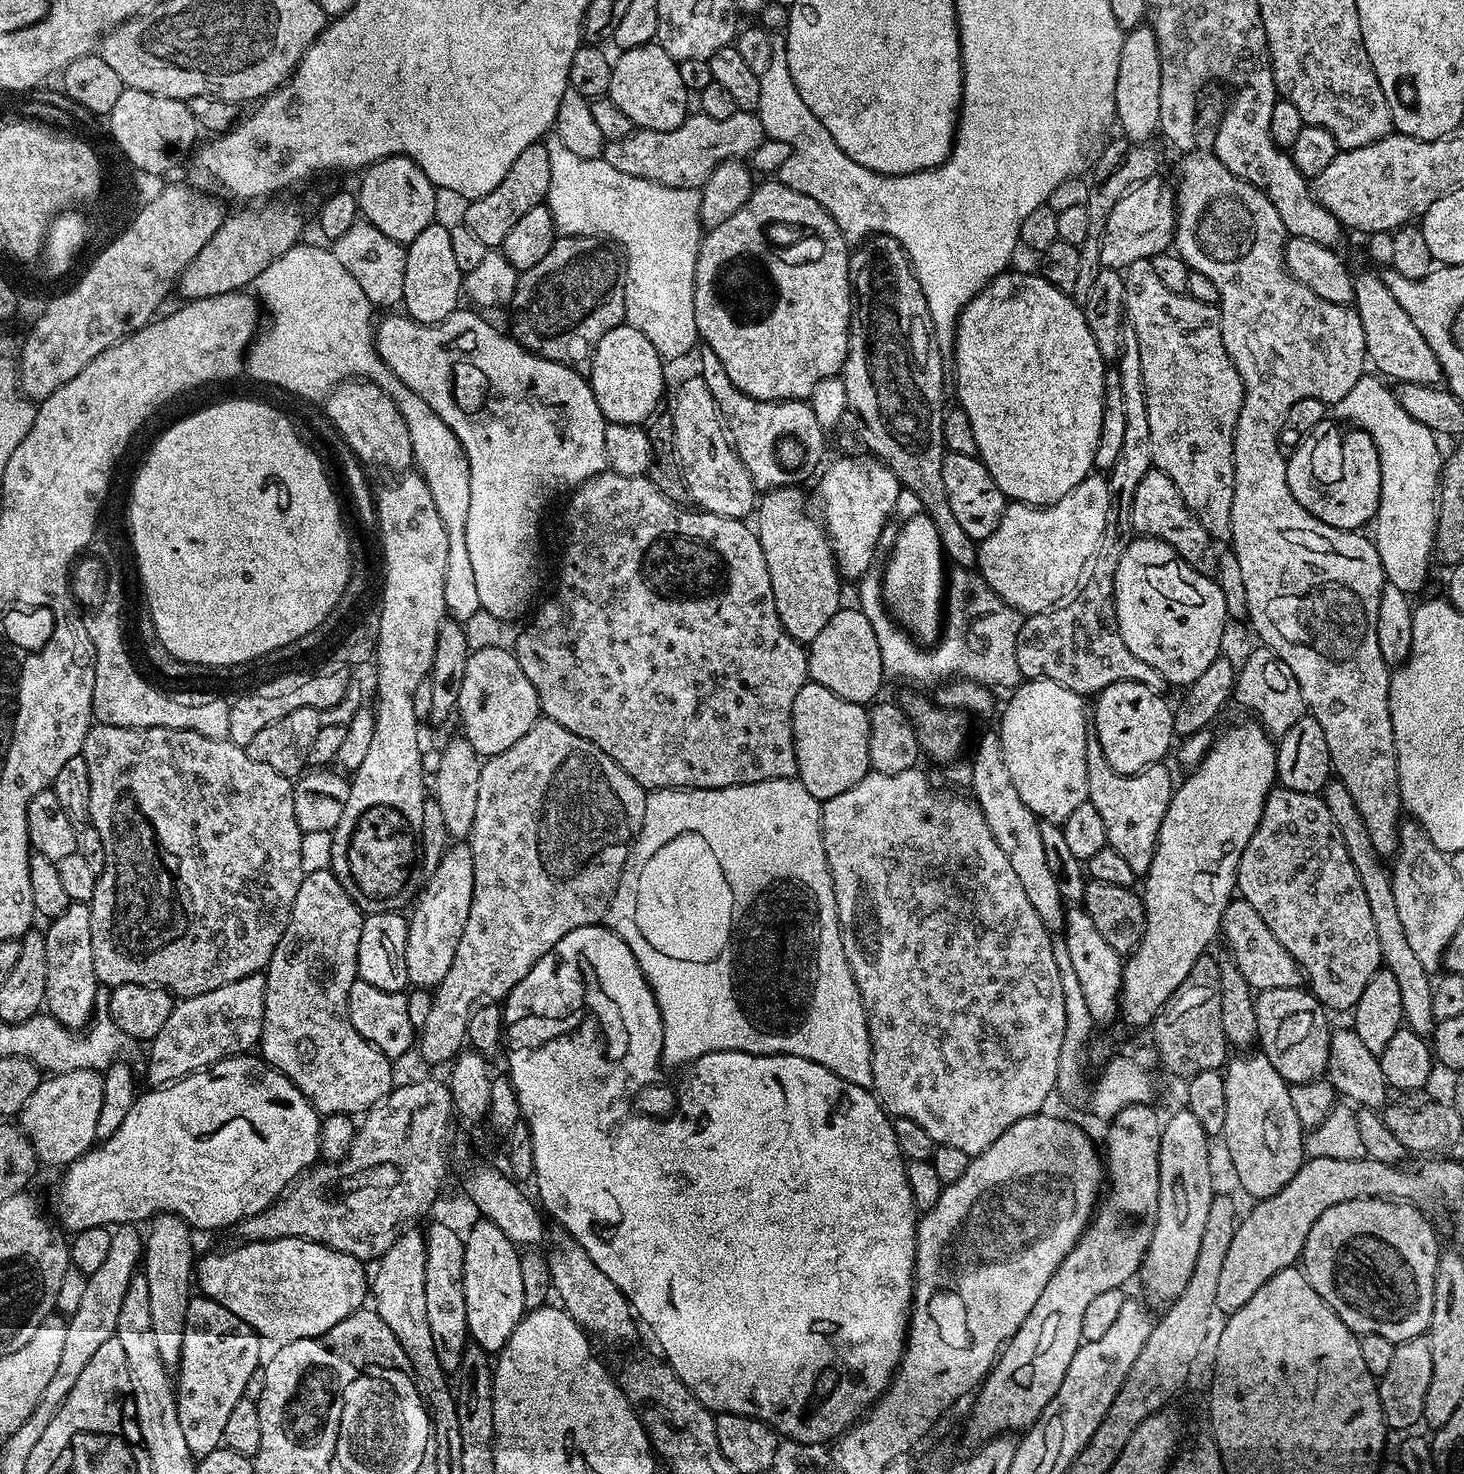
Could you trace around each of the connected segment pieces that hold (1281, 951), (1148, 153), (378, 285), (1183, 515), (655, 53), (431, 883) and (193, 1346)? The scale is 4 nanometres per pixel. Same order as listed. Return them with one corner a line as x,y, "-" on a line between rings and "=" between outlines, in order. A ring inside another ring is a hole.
1243,898
1229,899
1222,914
1220,932
1222,940
1224,936
1229,950
1232,951
1229,952
1230,959
1234,961
1236,969
1240,971
1242,978
1246,978
1246,982
1253,990
1290,990
1305,983
1306,977
1296,959
1290,954
1290,950
1286,950
1286,946
1282,946
1282,942
1278,942
1278,938
1270,934
1270,926
1262,922
1258,910
1254,910
1250,902
=
1118,138
1113,144
1104,148
1104,153
1096,160
1092,168
1090,183
1088,185
1088,200
1084,204
1086,214
1089,215
1089,234
1086,242
1079,244
1080,257
1078,258
1078,274
1074,278
1074,290
1071,295
1076,298
1083,298
1090,290
1094,278
1098,278
1101,270
1099,252
1101,246
1102,230
1106,218
1110,218
1110,210
1114,210
1116,200
1123,196
1129,188
1142,183
1146,178
1157,175
1156,152
1151,146
1143,143
1129,143
1124,138
=
354,222
348,224
346,234
338,238
332,245
333,254
350,270
354,282
362,286
362,291
373,306
380,304
399,305
404,298
404,279
406,278
406,251
405,245
394,242
382,234
373,224
367,222
=
1148,471
1146,478
1142,478
1142,482
1138,482
1138,486
1131,489
1130,496
1132,496
1133,533
1153,536
1155,540
1174,546
1177,554
1203,576
1212,576
1215,573
1217,549
1214,547
1212,536
1202,526
1202,522
1194,518
1182,494
1178,494
1178,486
1170,482
1166,473
=
653,42
643,44
637,48
626,48
619,53
620,57
615,57
612,66
612,77
608,87
608,96
630,118
636,128
649,128
650,130
674,130
689,115
688,100
690,94
686,86
682,86
682,74
678,74
678,63
662,50
660,45
=
468,842
453,843
442,854
442,862
423,881
418,899
411,909
406,942
406,974
409,985
420,990
435,989
450,974
466,918
470,918
470,902
474,898
474,858
=
203,1294
193,1295
186,1310
186,1334
182,1334
180,1367
174,1372
178,1426
186,1437
190,1454
199,1458
210,1454
224,1443
226,1421
239,1400
245,1399
250,1374
261,1367
261,1336
238,1314
230,1314
226,1306

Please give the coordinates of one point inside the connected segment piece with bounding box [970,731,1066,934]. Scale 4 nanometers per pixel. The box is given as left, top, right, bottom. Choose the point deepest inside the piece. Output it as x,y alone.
1015,827

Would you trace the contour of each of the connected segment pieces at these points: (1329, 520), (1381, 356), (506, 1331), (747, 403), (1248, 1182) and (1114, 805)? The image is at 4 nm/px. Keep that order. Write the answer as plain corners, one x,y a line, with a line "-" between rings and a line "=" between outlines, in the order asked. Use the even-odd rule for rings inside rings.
1336,422
1314,426
1304,441
1291,449
1286,478
1290,494
1314,518
1326,522
1326,526
1351,532
1363,529
1363,524
1375,517
1380,504
1380,463
1370,434
1355,426
1344,433
1339,427
1343,428
=
1372,270
1356,272
1353,275
1352,294
1354,307
1359,314
1359,320
1362,322
1362,330
1366,334
1366,348
1369,363
1374,364
1373,368
1379,375
1392,378
1394,382
1404,383
1414,382
1415,384
1439,385
1443,381
1443,372
1441,363
1438,362
1437,355
1426,342
1426,338
1418,331
1418,326
1410,319
1410,314
1399,305
1398,300
1389,292
1389,288
1384,284
1383,277
=
483,1218
477,1219
473,1226
464,1236
464,1289
466,1290
466,1322
471,1341
479,1345
483,1352
498,1354
506,1346
510,1334
518,1326
518,1322
524,1317
525,1307
522,1298
522,1266
520,1258
521,1249
494,1226
494,1222
=
701,347
700,352
703,361
700,376
706,382
710,394
714,394
714,402
732,447
736,449
742,466
746,466
753,486
758,490
771,490
803,485
803,480
810,479
812,475
813,479
821,467
820,459
824,456
826,430
818,418
814,418
811,403
750,398
750,394
742,394
742,390
730,382
730,374
726,374
714,350
=
1240,1054
1235,1058
1229,1059
1224,1072
1224,1081
1226,1082
1226,1126
1222,1133
1222,1141
1224,1140
1224,1148
1228,1151
1228,1160
1232,1163
1232,1172
1236,1175
1236,1180
1252,1195
1256,1200
1265,1200
1268,1196
1278,1194
1278,1190
1282,1190
1282,1186
1286,1186
1286,1182
1290,1182
1290,1178
1294,1178
1294,1174
1298,1174
1298,1170
1303,1166
1306,1159
1306,1132
1300,1127
1298,1122
1298,1114
1294,1114
1294,1105
1290,1102
1290,1094
1288,1093
1289,1083
1283,1080
1278,1074
1278,1070
1274,1070
1274,1066
1270,1066
1268,1059
1263,1054
1255,1054
1256,1056
1248,1056
1252,1054
=
1095,738
1086,742
1086,782
1088,783
1088,803
1098,809
1098,814
1106,825
1107,847
1118,850
1118,854
1134,870
1137,878
1147,876
1150,862
1154,862
1158,834
1162,818
1172,801
1174,780
1168,773
1167,763
1152,764
1133,776
1118,774
1106,762
1102,746

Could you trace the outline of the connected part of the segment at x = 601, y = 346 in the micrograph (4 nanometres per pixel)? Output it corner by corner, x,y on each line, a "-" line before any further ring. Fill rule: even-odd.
627,322
607,332
602,338
602,342
598,342
592,355
590,383
594,398
602,410
605,421
609,424
643,425
660,408
658,407
660,399
666,392
663,363
659,354
654,350
654,346
650,346
650,338
646,338
646,334
634,330

